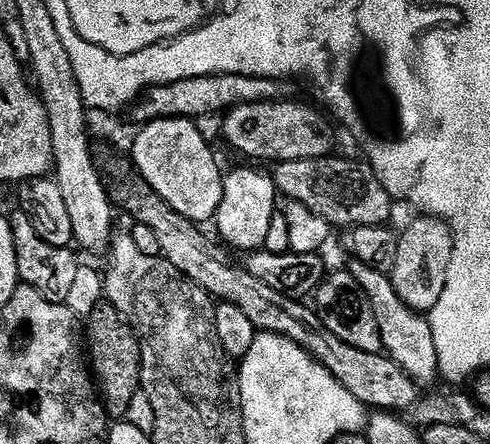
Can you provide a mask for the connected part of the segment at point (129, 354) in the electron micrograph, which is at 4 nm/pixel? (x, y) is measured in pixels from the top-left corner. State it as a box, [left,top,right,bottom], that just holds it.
[87,303,143,421]

